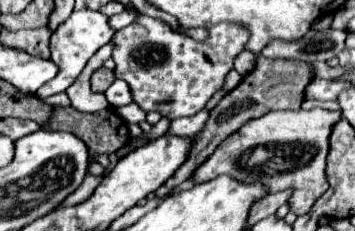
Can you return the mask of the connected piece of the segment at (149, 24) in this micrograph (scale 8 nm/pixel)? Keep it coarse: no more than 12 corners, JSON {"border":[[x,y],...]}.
{"border":[[139,16],[111,38],[115,78],[173,122],[223,88],[249,30],[207,40]]}

